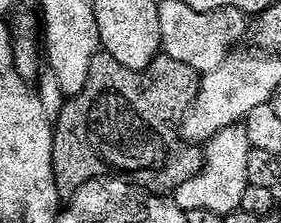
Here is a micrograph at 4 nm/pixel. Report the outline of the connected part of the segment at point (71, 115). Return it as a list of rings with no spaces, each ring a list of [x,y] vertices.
[[[103,51],[90,59],[86,87],[78,95],[67,98],[61,113],[52,126],[52,170],[54,183],[61,198],[71,197],[82,183],[95,177],[123,177],[125,181],[150,193],[171,194],[190,175],[202,167],[204,154],[201,146],[189,143],[180,135],[180,120],[192,106],[200,86],[201,74],[190,63],[158,55],[144,69],[122,67],[114,55]]]

